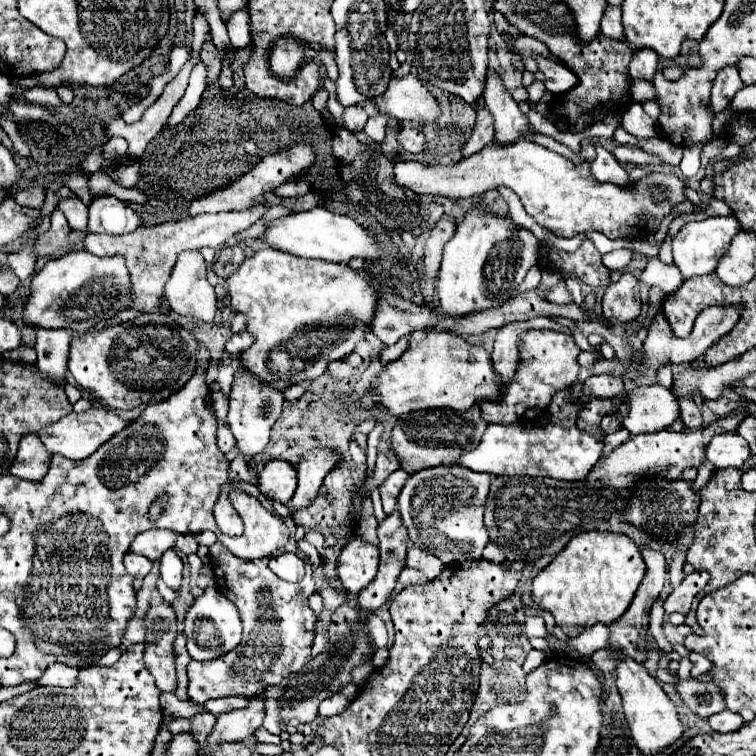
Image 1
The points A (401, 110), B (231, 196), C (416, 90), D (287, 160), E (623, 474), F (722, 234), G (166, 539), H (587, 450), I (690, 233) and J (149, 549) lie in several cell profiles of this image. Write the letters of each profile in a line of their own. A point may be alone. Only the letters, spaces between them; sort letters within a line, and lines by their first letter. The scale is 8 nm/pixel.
A C
B D
E
F I
G J
H

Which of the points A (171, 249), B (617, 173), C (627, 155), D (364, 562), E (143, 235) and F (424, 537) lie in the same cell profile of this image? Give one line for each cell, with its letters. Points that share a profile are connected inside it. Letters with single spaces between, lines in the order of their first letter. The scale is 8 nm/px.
A E
B
C
D
F

